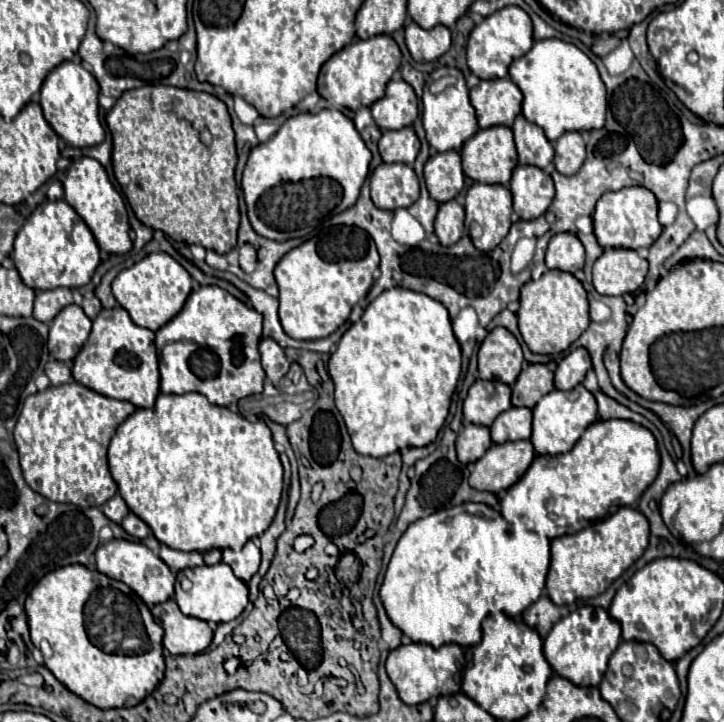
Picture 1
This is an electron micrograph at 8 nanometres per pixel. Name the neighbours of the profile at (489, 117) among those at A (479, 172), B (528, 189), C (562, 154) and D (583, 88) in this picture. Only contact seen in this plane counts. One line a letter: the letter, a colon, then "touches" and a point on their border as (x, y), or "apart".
A: touches (495, 125)
B: apart
C: apart
D: touches (519, 90)

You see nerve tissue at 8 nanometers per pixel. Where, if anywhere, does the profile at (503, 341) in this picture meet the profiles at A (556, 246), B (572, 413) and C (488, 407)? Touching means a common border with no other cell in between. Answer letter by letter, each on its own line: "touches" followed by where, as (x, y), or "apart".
A: apart
B: apart
C: touches (494, 380)

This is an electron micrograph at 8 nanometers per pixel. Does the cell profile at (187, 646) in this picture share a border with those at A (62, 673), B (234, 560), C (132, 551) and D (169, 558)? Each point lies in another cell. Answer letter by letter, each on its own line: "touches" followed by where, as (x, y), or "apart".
A: touches (159, 626)
B: apart
C: touches (162, 602)
D: apart

